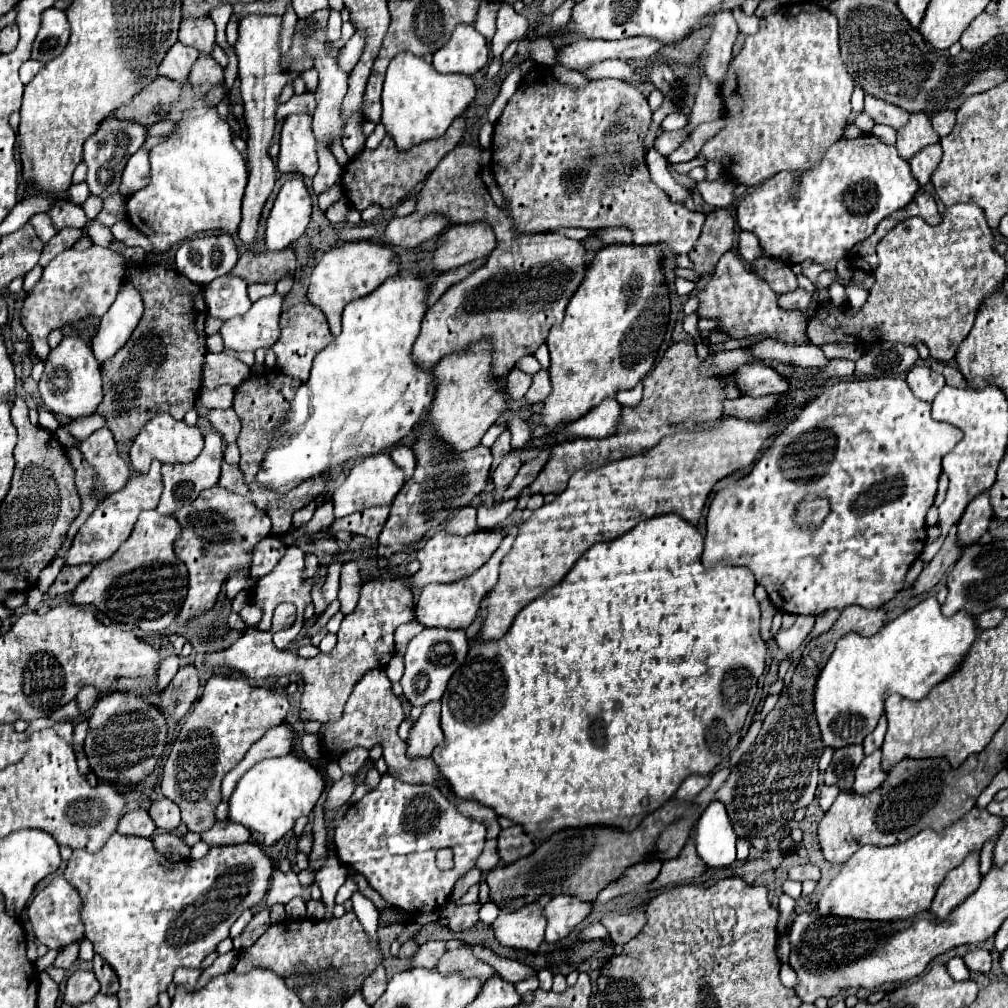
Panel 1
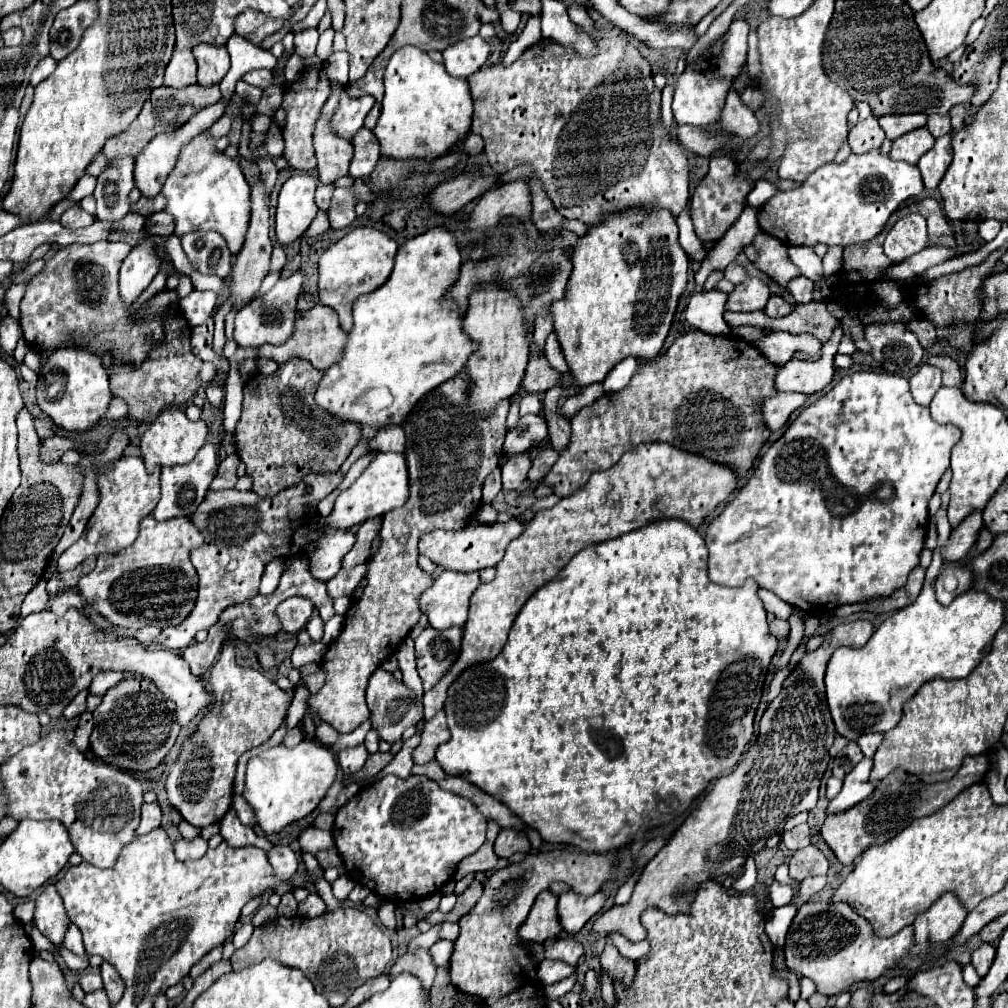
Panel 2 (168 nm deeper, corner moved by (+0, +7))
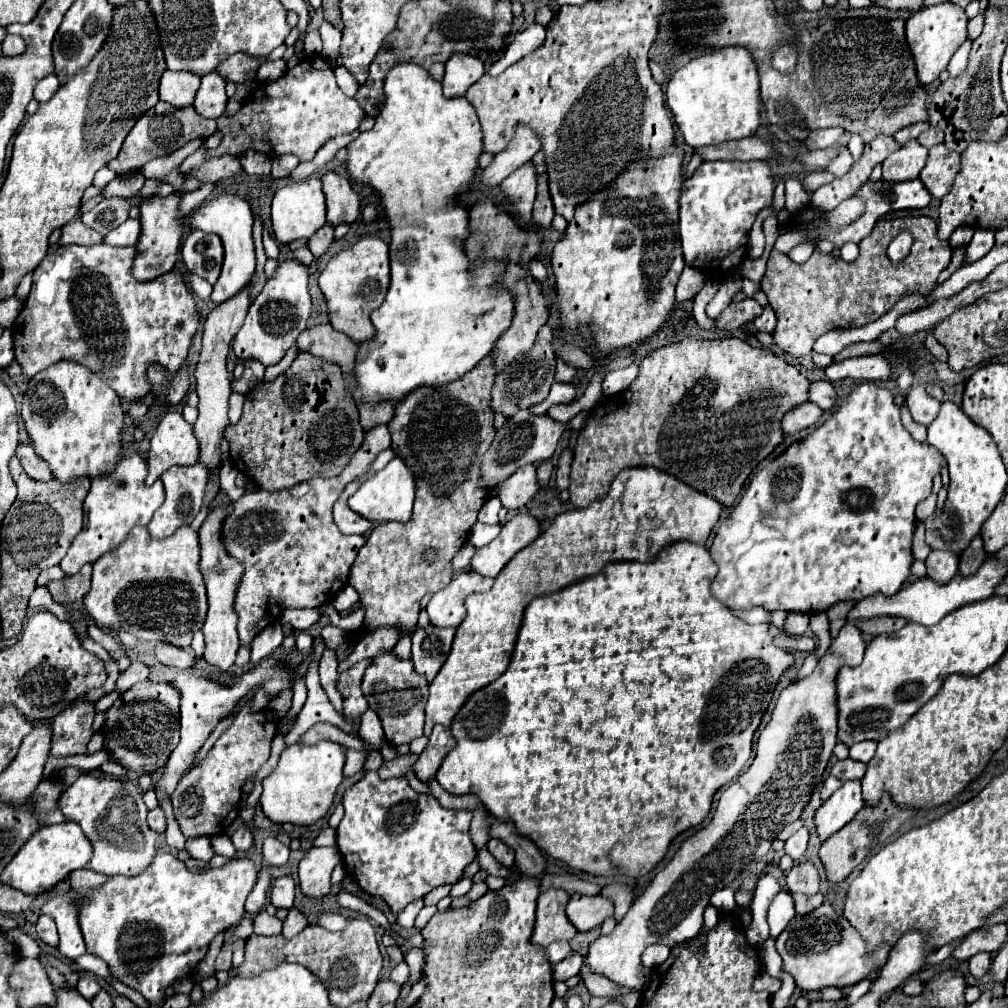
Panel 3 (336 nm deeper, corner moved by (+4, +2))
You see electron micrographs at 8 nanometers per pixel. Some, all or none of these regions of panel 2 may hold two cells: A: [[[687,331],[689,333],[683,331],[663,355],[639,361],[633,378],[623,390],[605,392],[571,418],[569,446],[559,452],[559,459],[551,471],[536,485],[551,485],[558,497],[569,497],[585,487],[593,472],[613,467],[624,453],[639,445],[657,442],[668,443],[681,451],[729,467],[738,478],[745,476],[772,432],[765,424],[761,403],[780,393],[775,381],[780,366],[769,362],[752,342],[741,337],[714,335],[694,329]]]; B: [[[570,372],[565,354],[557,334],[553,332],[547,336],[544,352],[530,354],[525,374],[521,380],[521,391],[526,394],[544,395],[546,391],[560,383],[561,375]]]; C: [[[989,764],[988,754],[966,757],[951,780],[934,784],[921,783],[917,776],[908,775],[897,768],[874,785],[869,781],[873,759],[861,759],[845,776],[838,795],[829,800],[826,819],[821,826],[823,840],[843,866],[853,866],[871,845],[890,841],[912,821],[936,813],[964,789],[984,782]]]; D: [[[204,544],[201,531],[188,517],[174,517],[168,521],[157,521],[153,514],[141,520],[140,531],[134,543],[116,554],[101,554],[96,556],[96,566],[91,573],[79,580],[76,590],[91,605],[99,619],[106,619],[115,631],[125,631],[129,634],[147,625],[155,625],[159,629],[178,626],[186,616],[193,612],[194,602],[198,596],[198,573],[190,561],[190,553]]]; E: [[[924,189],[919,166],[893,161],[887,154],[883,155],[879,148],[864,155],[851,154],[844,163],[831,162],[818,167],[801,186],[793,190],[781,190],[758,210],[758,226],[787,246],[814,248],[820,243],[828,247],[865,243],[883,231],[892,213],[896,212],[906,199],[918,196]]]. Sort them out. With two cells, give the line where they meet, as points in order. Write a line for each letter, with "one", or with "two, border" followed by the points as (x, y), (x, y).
A: one
B: two, border (543, 352), (548, 362), (562, 373)
C: two, border (875, 785), (874, 789), (857, 804), (842, 812), (827, 814)
D: one
E: one

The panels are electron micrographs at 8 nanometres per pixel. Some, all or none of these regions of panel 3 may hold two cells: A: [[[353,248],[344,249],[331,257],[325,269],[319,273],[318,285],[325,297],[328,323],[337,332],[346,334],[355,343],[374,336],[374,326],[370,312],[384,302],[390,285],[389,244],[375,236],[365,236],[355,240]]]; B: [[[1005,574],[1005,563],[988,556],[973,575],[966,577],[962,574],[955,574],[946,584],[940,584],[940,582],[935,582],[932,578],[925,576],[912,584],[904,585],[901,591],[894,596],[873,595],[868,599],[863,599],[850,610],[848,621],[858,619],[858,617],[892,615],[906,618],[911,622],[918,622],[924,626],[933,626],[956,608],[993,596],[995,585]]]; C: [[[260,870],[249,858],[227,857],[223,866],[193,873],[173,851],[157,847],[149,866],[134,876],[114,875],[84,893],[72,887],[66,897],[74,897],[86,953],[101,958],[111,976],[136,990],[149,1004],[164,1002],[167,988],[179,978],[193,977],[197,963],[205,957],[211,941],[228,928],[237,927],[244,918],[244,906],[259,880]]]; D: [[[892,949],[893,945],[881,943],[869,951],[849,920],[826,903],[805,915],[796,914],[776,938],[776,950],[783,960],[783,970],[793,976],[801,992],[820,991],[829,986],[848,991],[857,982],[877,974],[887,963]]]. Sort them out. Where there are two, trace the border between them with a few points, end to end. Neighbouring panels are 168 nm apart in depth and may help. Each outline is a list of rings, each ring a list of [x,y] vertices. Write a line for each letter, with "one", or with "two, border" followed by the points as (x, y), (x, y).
A: one
B: one
C: one
D: one

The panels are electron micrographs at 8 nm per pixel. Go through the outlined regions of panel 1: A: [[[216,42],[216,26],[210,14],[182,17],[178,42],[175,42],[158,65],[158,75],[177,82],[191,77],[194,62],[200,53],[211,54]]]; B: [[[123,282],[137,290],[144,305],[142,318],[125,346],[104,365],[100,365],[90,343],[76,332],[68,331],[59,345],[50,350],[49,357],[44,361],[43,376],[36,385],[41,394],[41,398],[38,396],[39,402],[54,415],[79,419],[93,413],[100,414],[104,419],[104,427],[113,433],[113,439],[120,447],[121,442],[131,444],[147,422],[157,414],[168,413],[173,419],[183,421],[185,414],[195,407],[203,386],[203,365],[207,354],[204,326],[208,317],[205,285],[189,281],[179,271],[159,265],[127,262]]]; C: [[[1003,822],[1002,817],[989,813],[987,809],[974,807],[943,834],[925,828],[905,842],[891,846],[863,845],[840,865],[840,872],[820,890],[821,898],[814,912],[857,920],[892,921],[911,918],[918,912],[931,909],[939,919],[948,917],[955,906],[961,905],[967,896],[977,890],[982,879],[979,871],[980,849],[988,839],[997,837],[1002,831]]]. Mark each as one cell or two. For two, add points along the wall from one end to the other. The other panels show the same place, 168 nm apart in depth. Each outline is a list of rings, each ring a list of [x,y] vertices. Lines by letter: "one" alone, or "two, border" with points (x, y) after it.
A: two, border (178, 41), (186, 45), (192, 45), (200, 52)
B: two, border (100, 365), (99, 373), (103, 389), (101, 401), (95, 409), (96, 412)
C: two, border (979, 849), (973, 849), (941, 880), (930, 903), (930, 908)

